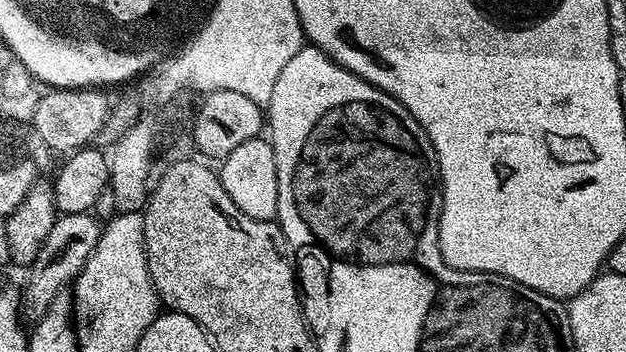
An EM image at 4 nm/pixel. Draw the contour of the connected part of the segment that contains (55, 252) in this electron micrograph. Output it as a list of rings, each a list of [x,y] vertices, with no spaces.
[[[65,213],[56,216],[43,248],[29,266],[31,274],[27,277],[27,286],[21,289],[21,313],[28,322],[39,321],[56,295],[64,292],[79,276],[89,255],[93,255],[93,247],[97,247],[100,232],[101,222],[91,213]]]

